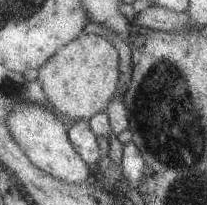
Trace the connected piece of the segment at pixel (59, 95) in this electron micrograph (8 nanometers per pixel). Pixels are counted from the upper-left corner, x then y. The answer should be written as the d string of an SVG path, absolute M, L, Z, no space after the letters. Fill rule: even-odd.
M80 33L41 65L36 79L48 104L59 116L65 116L71 122L88 122L96 113L105 111L116 92L119 81L117 59L117 50L104 36Z

